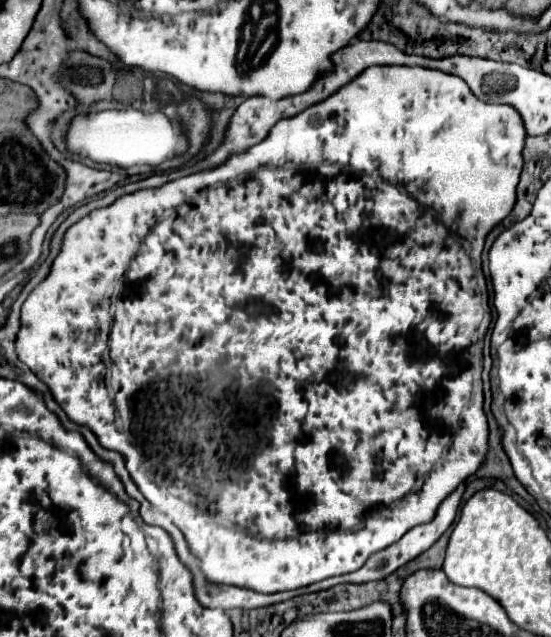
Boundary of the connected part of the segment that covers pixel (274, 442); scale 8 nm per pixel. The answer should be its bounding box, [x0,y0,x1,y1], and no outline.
[17,66,527,594]

